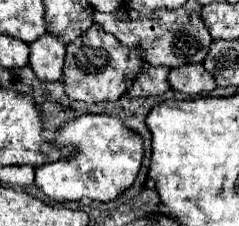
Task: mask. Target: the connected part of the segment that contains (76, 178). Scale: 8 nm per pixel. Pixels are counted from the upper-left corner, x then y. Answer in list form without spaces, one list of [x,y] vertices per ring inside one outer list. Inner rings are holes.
[[[82,114],[58,130],[56,144],[68,142],[76,144],[76,152],[72,156],[36,168],[36,186],[48,198],[56,202],[78,202],[84,198],[112,202],[134,184],[142,166],[144,140],[120,118],[106,114]]]

